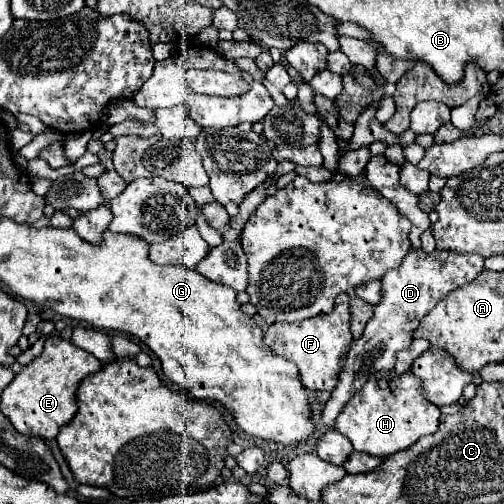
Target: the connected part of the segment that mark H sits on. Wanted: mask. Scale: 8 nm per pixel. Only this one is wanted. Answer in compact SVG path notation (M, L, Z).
M377 371L367 379L363 389L345 405L343 413L337 417L335 429L351 441L355 451L375 457L389 457L397 451L409 449L419 437L435 433L439 425L439 415L439 407L425 399L421 381L415 375Z

